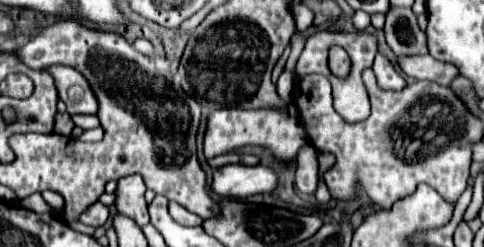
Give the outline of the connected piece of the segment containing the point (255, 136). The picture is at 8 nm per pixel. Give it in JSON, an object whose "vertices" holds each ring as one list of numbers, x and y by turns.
{"vertices":[[225,108,225,110,209,112,209,116,207,116,203,154,205,154,205,158,213,158,213,156,233,152,243,146,261,146,261,148,267,148,273,154,273,158,279,160,281,164,289,164,305,142,307,142,307,134,305,134,303,126,295,118,291,118,285,110]]}

